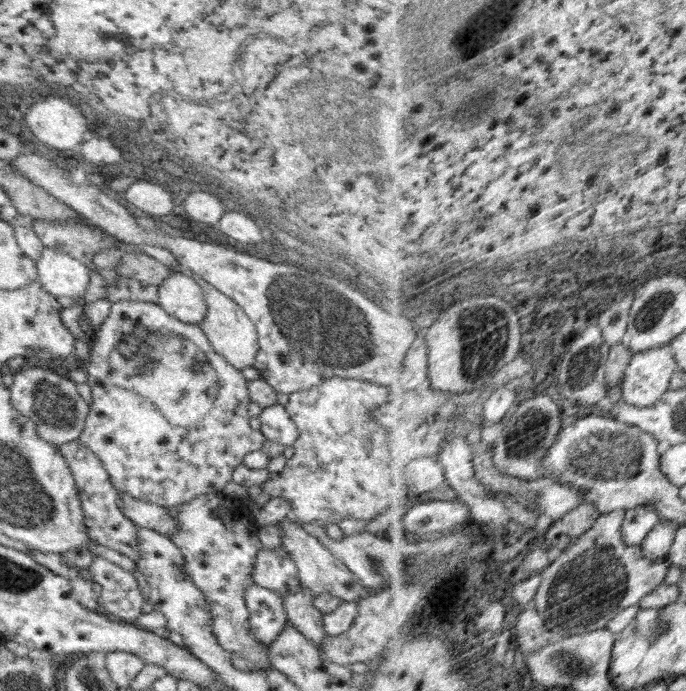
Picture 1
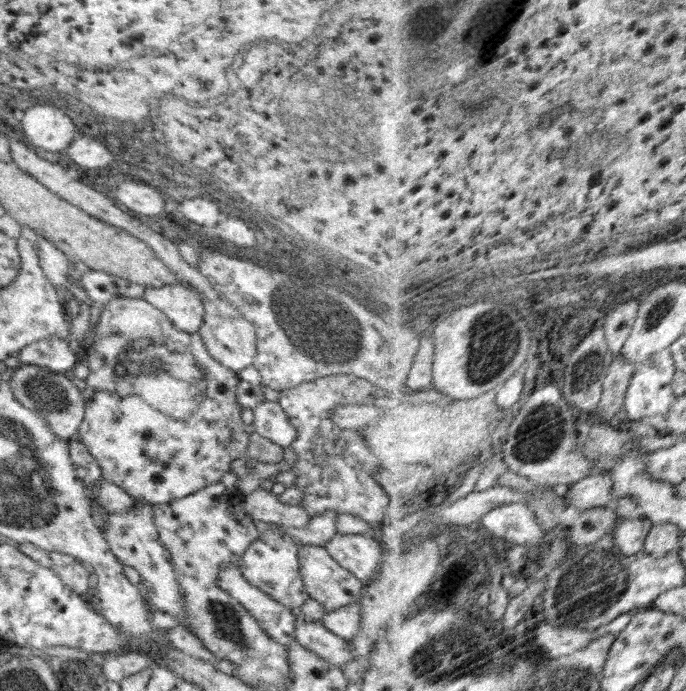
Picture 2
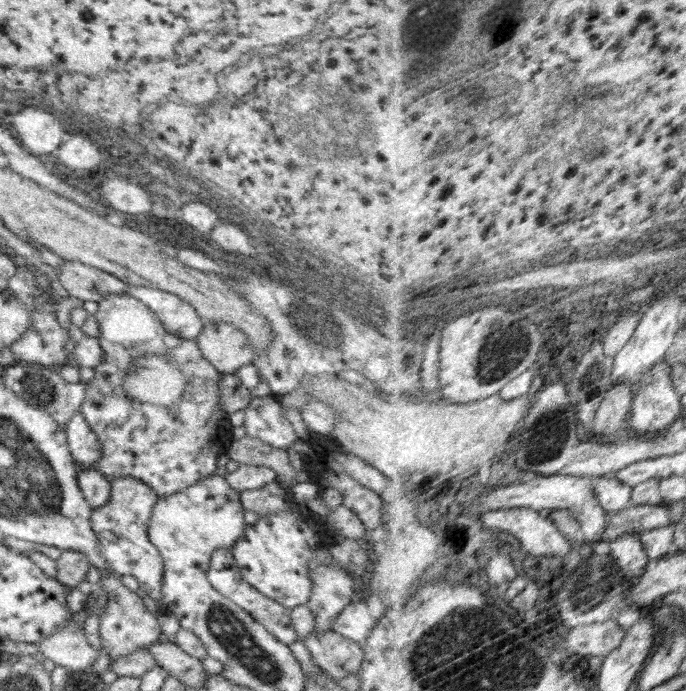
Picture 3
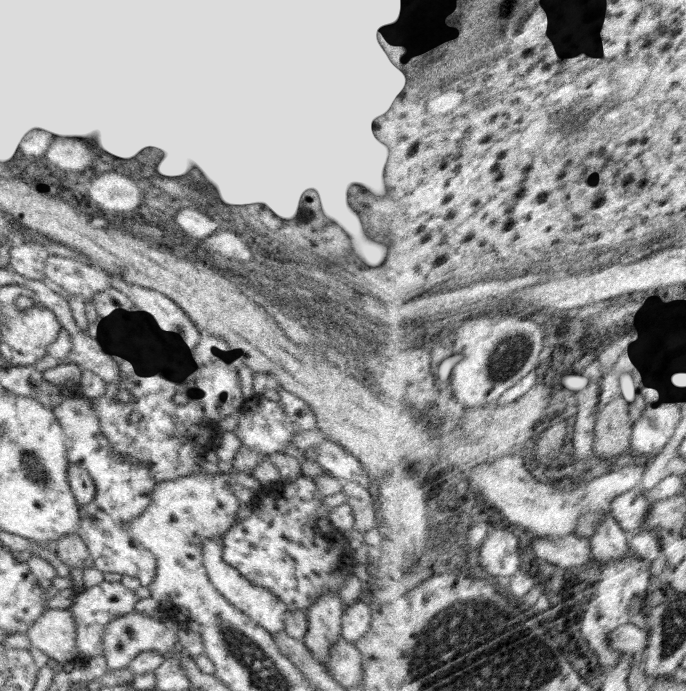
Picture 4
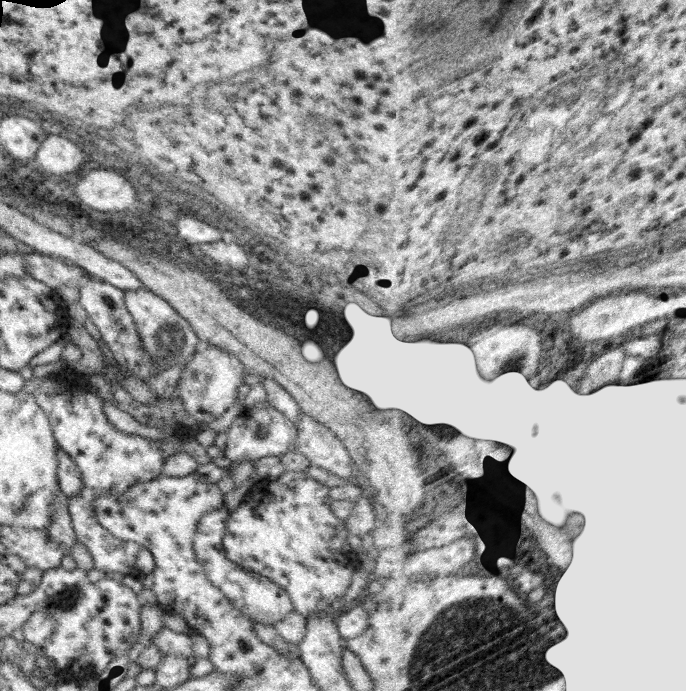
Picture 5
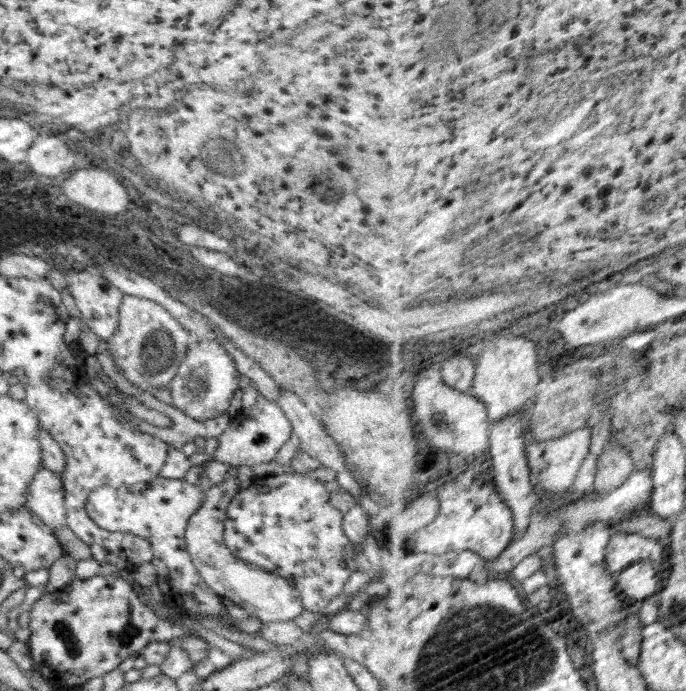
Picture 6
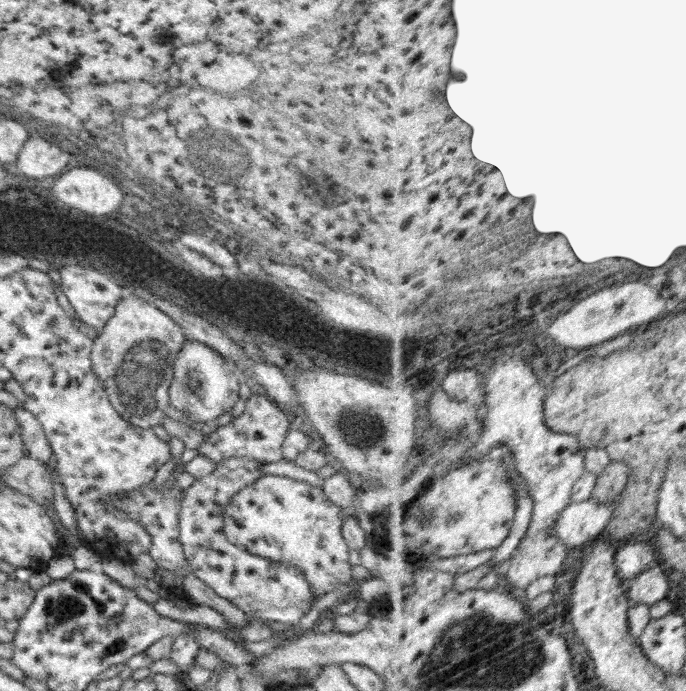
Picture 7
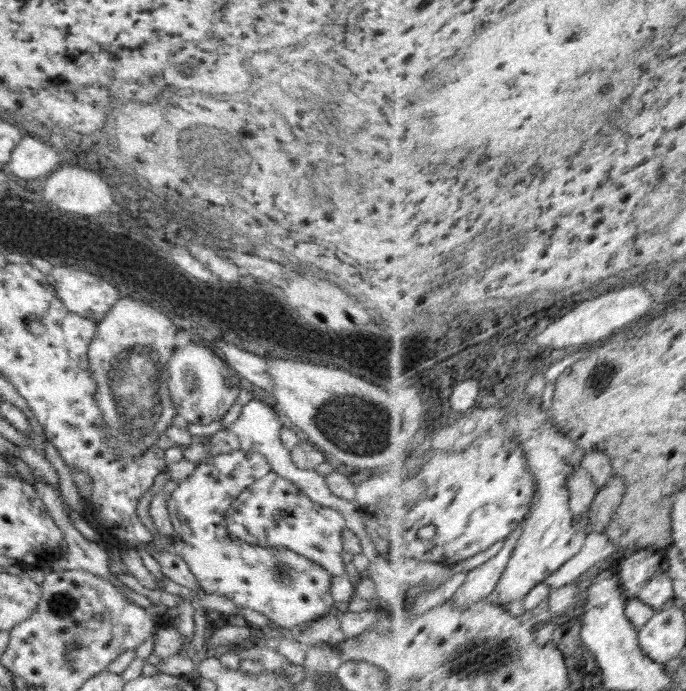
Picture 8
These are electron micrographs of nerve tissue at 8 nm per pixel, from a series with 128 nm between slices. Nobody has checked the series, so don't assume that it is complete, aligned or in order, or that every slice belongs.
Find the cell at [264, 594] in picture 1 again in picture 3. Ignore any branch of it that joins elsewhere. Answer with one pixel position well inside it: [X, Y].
[224, 575]

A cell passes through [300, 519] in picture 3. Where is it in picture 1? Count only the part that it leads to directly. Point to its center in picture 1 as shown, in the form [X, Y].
[274, 569]

